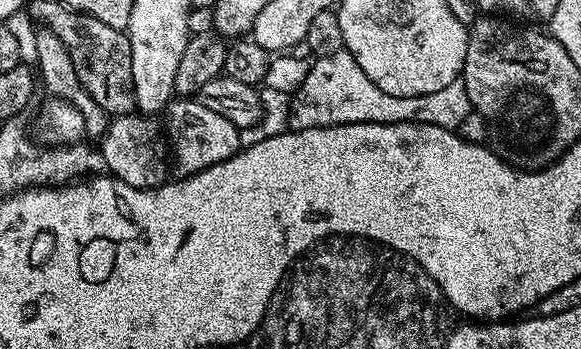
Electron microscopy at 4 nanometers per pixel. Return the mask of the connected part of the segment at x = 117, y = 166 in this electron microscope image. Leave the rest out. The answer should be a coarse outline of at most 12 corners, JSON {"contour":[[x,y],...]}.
{"contour":[[146,114],[116,116],[100,138],[109,175],[168,180],[168,144]]}

